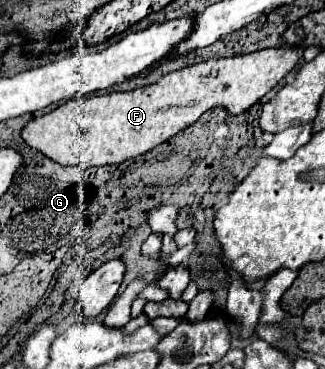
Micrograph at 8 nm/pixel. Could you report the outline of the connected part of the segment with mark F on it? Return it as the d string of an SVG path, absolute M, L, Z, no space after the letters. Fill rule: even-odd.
M282 46L232 58L210 58L162 76L158 86L152 84L132 92L74 98L56 110L34 118L22 130L22 138L44 156L66 166L80 166L80 170L134 160L170 140L172 134L178 134L194 124L207 110L220 106L228 112L228 116L244 114L296 66L302 52L304 48ZM170 108L174 108L174 116L168 122Z

